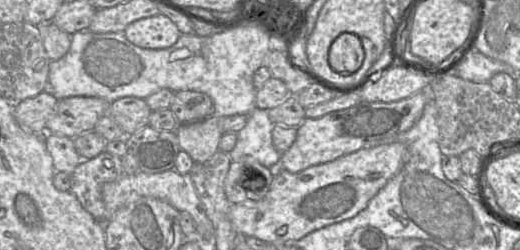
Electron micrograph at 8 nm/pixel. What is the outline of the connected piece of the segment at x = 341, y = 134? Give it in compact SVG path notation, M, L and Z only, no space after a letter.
M420 91L408 98L394 102L361 102L352 107L330 112L320 118L305 118L297 127L297 136L288 151L281 155L279 168L290 173L298 173L310 166L333 161L341 156L353 153L362 148L370 148L369 142L386 138L396 138L399 134L409 130L421 117L426 103L430 99L430 93Z

